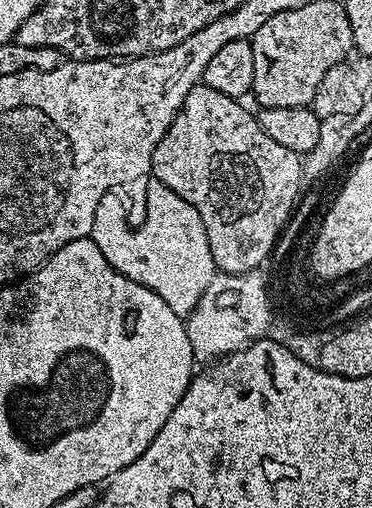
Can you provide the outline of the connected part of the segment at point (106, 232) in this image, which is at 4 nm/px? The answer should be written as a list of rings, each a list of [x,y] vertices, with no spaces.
[[[151,177],[147,183],[147,204],[143,207],[143,224],[136,231],[131,231],[123,220],[123,203],[118,194],[108,193],[101,197],[97,213],[93,213],[93,229],[89,236],[97,249],[105,253],[105,261],[117,269],[129,281],[153,289],[173,313],[184,317],[201,301],[201,293],[209,289],[209,281],[217,274],[215,258],[209,249],[209,237],[201,221],[201,213],[193,209],[185,197],[177,197],[169,185]]]

